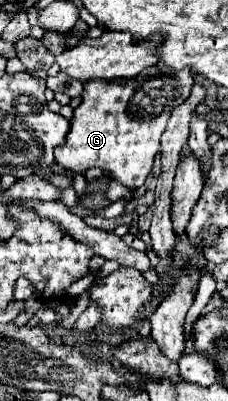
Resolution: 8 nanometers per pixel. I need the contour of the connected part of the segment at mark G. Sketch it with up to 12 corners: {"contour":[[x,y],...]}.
{"contour":[[164,63],[126,85],[88,81],[66,143],[68,173],[100,167],[142,187],[190,69]]}

